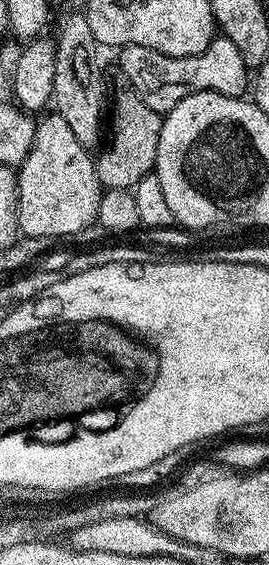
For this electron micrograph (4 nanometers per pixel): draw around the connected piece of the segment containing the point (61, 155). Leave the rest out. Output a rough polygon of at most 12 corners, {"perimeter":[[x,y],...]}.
{"perimeter":[[65,118],[36,123],[17,228],[54,241],[96,223],[92,153]]}

